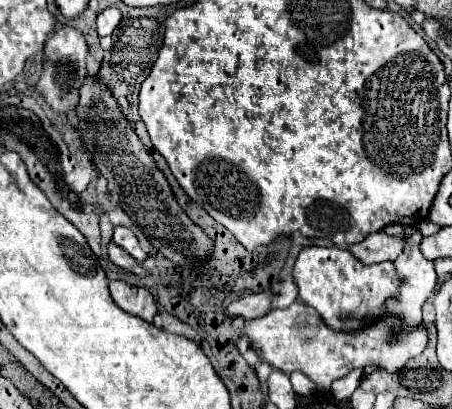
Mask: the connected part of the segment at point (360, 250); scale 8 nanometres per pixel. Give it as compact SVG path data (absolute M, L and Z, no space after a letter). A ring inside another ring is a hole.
M405 225L403 229L405 229L405 233L401 237L387 235L385 231L371 233L361 243L351 245L349 251L365 265L381 263L381 261L395 261L401 255L401 249L405 247L405 241L409 241L409 233L413 233L411 225Z

